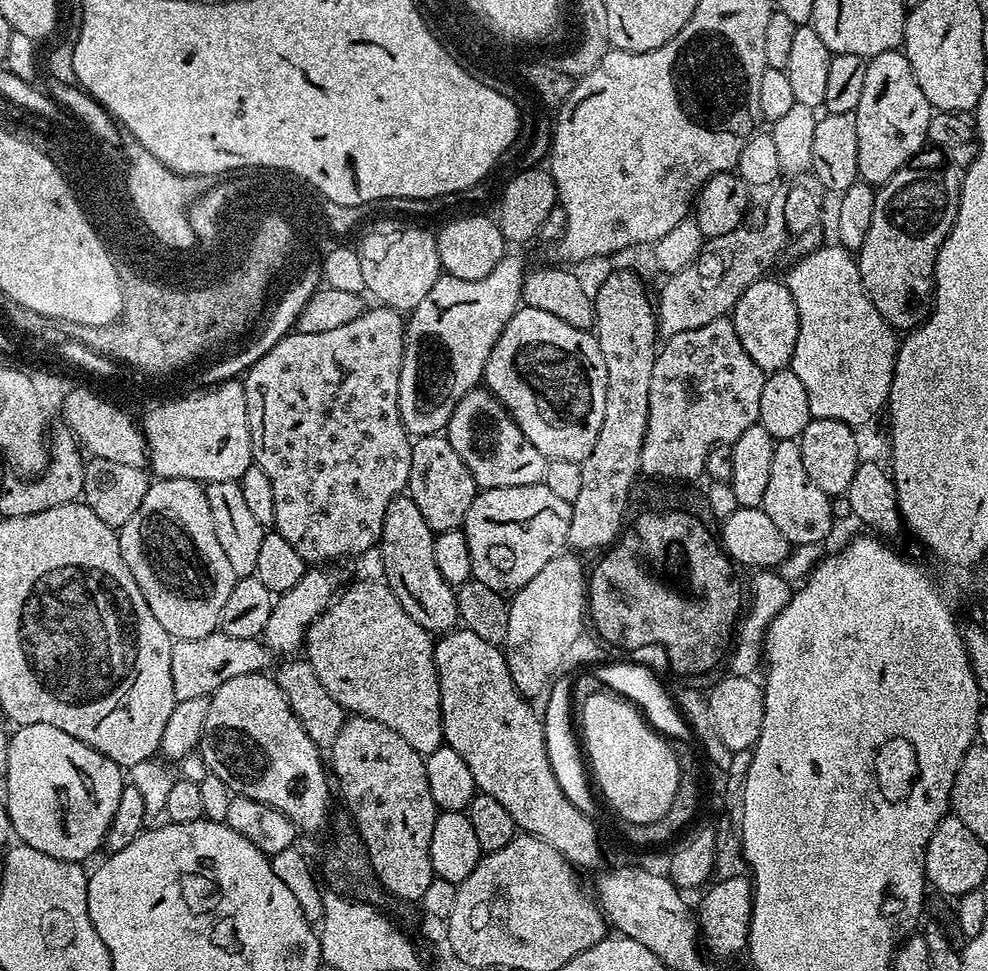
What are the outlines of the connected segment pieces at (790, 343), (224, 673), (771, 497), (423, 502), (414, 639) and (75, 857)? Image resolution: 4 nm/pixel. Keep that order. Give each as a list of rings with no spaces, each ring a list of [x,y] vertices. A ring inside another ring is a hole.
[[[783,279],[756,280],[738,298],[732,308],[730,319],[738,334],[738,342],[742,342],[742,350],[758,362],[765,374],[780,372],[789,367],[794,354],[794,346],[798,342],[798,306],[794,306],[792,291]]]
[[[219,630],[210,633],[206,638],[175,641],[171,652],[171,673],[174,677],[176,699],[184,701],[202,696],[211,697],[212,693],[218,690],[218,686],[222,686],[222,682],[230,682],[230,678],[238,678],[238,674],[264,672],[268,667],[271,669],[272,660],[274,653],[259,639],[230,638],[230,634]]]
[[[777,440],[774,459],[770,465],[770,483],[766,485],[763,502],[764,513],[782,530],[789,545],[820,544],[832,532],[834,519],[831,514],[831,499],[806,474],[802,466],[802,450],[796,440]]]
[[[447,435],[418,436],[413,439],[406,492],[414,506],[418,506],[422,518],[426,518],[426,526],[430,526],[433,533],[457,531],[463,525],[466,510],[470,510],[470,502],[474,502],[477,491],[470,470],[466,470],[466,462],[458,458],[458,450],[450,446]]]
[[[360,580],[345,592],[343,589],[309,626],[302,652],[314,674],[318,674],[318,682],[330,690],[345,713],[365,716],[374,722],[382,722],[382,726],[390,726],[390,730],[402,734],[402,738],[426,758],[444,744],[444,725],[440,723],[440,675],[436,669],[434,640],[427,630],[414,622],[414,618],[410,618],[410,614],[406,614],[406,610],[402,610],[402,602],[394,598],[387,583],[377,580]]]
[[[22,724],[15,731],[10,736],[6,773],[6,799],[15,839],[21,844],[29,844],[34,850],[42,850],[42,854],[50,854],[50,858],[84,862],[87,856],[101,851],[108,837],[126,783],[125,773],[120,765],[86,746],[86,742],[78,742],[78,738],[66,734],[66,730],[58,730],[58,726]]]

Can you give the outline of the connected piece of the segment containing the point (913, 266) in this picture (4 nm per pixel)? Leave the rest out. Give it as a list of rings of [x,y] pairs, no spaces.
[[[909,166],[898,170],[894,178],[879,185],[874,198],[874,212],[871,215],[870,230],[858,251],[860,277],[864,283],[870,302],[882,314],[882,318],[894,330],[911,330],[923,324],[928,318],[934,303],[934,277],[936,259],[942,242],[950,234],[956,221],[960,205],[960,186],[962,176],[955,167],[944,166],[939,172],[936,168],[916,168]]]

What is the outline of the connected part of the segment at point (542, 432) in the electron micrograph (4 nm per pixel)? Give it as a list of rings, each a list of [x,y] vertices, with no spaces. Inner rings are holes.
[[[521,306],[506,322],[498,342],[494,342],[494,350],[490,350],[490,358],[486,358],[483,383],[503,402],[522,434],[548,460],[582,462],[594,450],[606,414],[608,379],[606,358],[602,358],[602,350],[591,331],[570,326],[562,318],[554,318],[554,314],[546,314],[546,310]]]

